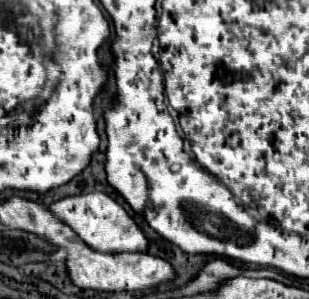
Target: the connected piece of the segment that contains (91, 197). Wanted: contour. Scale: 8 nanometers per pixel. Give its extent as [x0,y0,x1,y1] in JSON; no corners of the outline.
[48,192,148,252]

